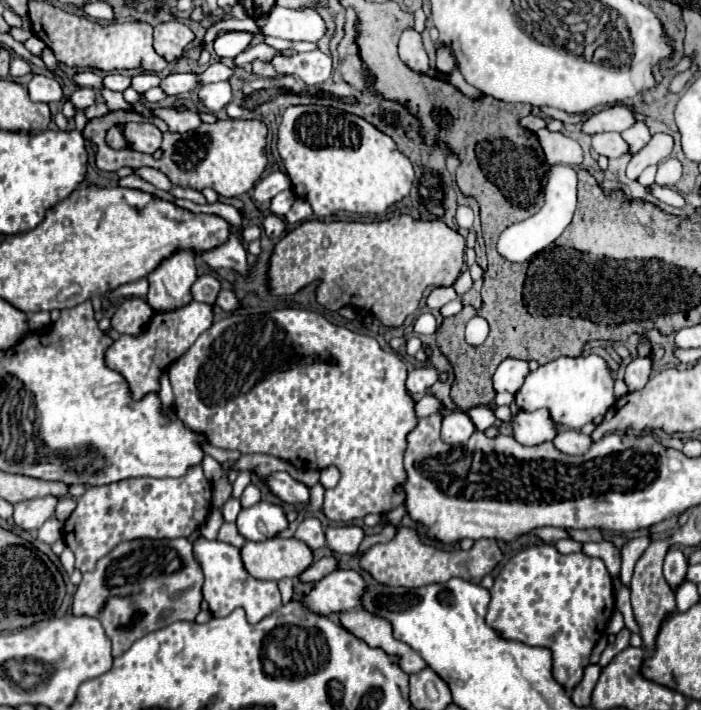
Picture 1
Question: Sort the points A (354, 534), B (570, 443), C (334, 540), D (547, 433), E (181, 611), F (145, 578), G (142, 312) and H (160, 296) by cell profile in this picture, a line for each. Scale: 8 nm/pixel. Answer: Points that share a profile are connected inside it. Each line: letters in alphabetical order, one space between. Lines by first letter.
A C
B
D
E F
G
H

